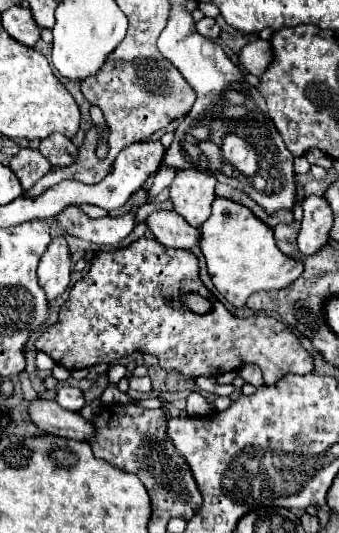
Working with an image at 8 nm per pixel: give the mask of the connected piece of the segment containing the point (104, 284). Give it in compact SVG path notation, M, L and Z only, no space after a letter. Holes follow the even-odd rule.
M140 238L140 240L136 240L134 244L130 244L130 246L126 246L126 248L118 248L118 250L114 250L114 252L98 252L98 254L94 256L92 264L90 264L90 270L70 288L70 298L60 306L60 314L58 314L58 316L60 316L58 324L52 324L50 328L46 328L46 330L42 332L42 336L36 340L36 350L46 352L56 364L62 364L62 366L68 368L68 370L90 368L90 366L94 366L94 364L114 364L116 360L124 358L126 354L132 354L134 350L142 350L142 352L146 352L146 354L154 354L154 356L160 360L160 368L164 368L164 370L176 370L176 372L180 372L180 374L184 374L184 376L190 376L190 378L196 378L196 376L220 376L220 374L224 374L224 372L238 370L238 368L240 368L242 364L246 364L246 362L252 362L252 364L258 364L258 366L260 366L266 384L276 384L284 374L290 374L290 372L292 372L292 374L310 374L312 368L314 368L310 354L304 350L304 346L300 344L300 340L288 330L288 326L286 326L284 322L280 322L278 318L272 318L272 316L268 316L268 314L256 314L256 316L250 316L250 318L238 318L238 316L230 314L230 312L224 308L224 304L218 302L218 300L206 290L206 286L202 284L202 280L200 280L200 276L198 276L198 258L196 258L190 250L164 248L164 246L158 244L156 240L148 240L148 238ZM188 292L196 292L196 294L208 298L210 304L212 304L212 308L210 308L206 314L194 314L194 312L190 312L190 310L180 302L180 296L182 296L182 294L188 294Z

